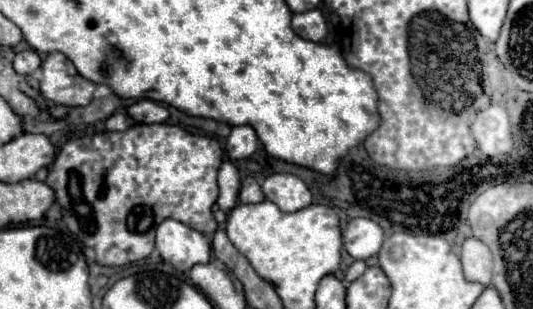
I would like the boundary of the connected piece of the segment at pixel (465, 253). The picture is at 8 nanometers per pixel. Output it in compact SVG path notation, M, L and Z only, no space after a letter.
M467 237L463 241L461 249L461 263L465 277L471 281L479 281L485 287L491 283L491 269L493 269L493 259L489 247L477 239L477 237Z

